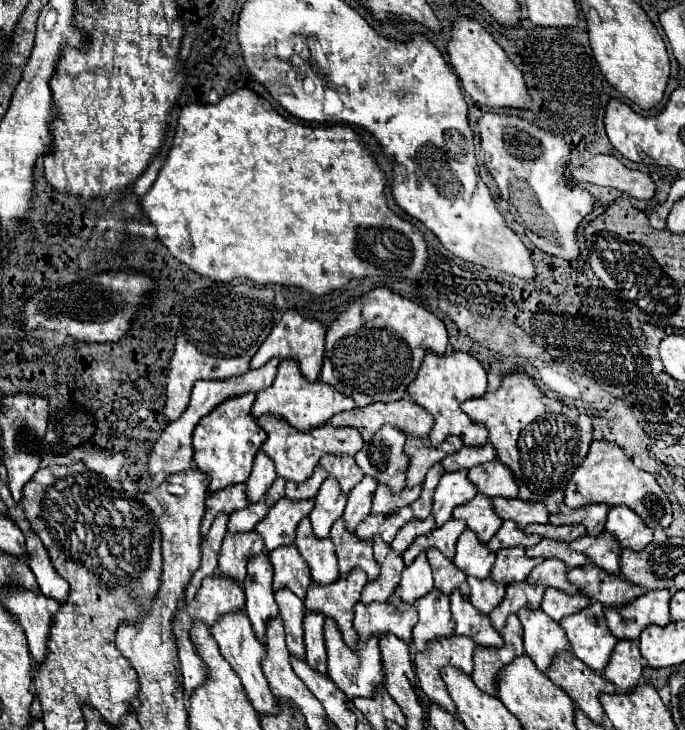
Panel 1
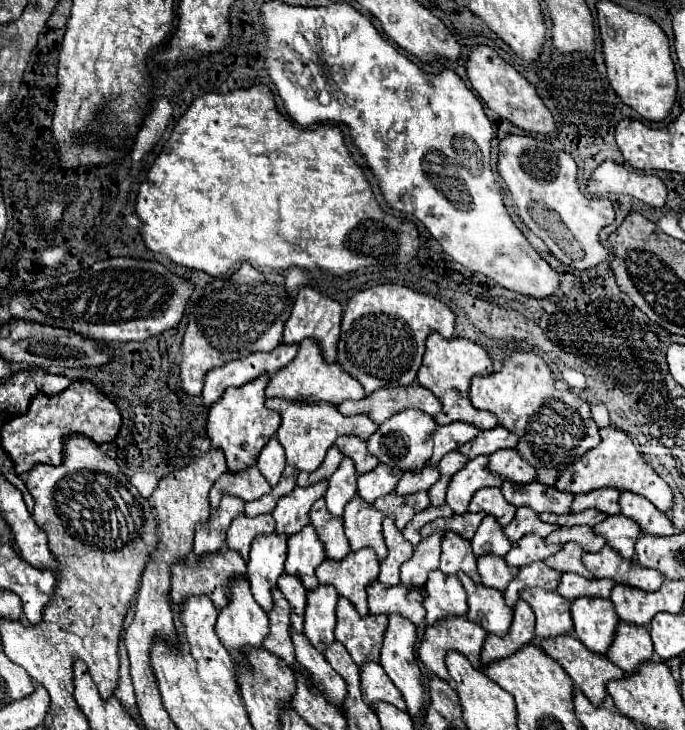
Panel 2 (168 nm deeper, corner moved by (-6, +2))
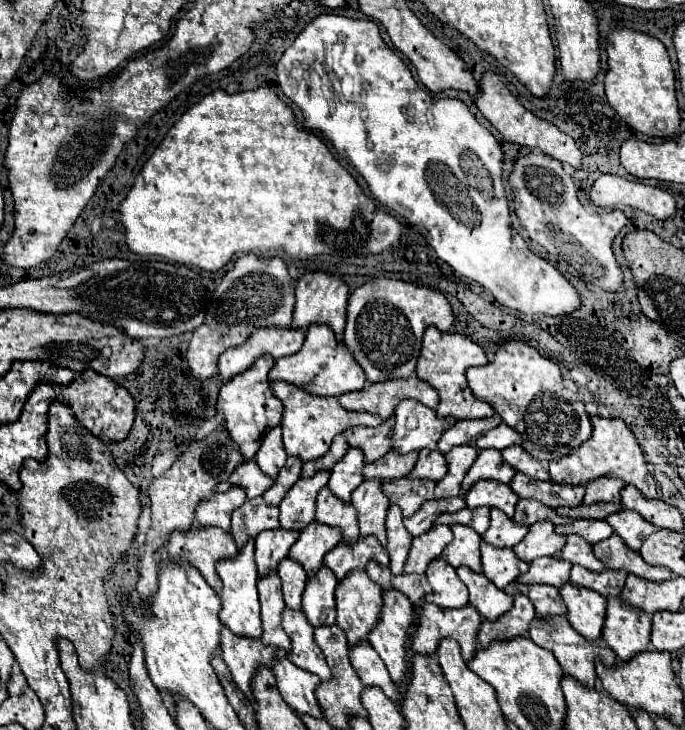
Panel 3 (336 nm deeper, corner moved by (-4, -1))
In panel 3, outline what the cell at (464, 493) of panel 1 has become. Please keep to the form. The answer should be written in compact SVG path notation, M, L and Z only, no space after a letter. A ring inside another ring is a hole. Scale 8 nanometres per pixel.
M484 449L484 451L480 451L478 459L474 461L474 465L470 467L470 471L468 471L466 479L464 479L462 495L466 495L468 489L480 479L492 479L492 481L500 481L500 483L510 483L514 475L516 475L516 469L512 469L502 459L500 451Z

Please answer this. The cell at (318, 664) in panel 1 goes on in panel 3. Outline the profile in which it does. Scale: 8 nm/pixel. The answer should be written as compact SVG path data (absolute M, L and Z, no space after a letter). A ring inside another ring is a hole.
M322 565L316 577L310 577L302 595L302 611L306 613L312 627L336 623L334 589L338 581L332 569Z

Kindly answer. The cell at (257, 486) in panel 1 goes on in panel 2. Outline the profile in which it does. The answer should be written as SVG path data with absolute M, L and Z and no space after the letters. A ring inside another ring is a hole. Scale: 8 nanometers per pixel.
M270 438L270 442L262 448L256 466L262 472L262 476L268 480L270 486L278 484L280 474L286 466L286 458L284 458L284 450L276 438Z

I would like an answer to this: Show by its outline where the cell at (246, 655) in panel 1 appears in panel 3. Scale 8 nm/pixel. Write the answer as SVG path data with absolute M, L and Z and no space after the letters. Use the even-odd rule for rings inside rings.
M250 537L248 543L238 551L238 555L234 555L230 559L220 559L216 563L216 571L224 583L222 593L220 593L220 599L222 599L220 621L236 635L260 637L262 621L260 621L260 601L258 601L258 591L256 591L258 569L256 569L256 561L254 561L254 539Z

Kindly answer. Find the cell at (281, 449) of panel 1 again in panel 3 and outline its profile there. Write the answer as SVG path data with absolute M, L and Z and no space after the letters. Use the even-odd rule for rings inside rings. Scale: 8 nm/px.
M288 381L272 383L274 395L284 403L282 415L282 431L284 431L284 447L288 455L300 457L302 461L320 459L334 439L334 435L346 431L348 427L380 425L380 417L364 411L348 411L340 405L336 397L312 397L312 393L304 393L304 389L296 389L296 385L288 385Z

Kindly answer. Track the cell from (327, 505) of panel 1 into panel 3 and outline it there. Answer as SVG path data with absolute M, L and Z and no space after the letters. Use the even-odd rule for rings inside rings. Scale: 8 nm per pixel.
M350 447L348 453L332 467L328 487L344 503L350 503L352 491L364 481L362 467L364 467L364 453L360 449L354 449L354 447Z

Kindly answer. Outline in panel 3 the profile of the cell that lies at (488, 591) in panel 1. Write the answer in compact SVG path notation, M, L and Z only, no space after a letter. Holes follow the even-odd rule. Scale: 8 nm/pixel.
M486 541L480 543L484 575L498 587L504 589L508 583L516 581L518 575L528 571L530 563L516 557L510 547L494 547Z

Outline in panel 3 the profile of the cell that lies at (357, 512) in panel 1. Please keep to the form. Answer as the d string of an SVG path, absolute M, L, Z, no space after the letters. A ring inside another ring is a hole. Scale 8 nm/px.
M390 451L384 457L380 457L378 461L368 463L364 467L364 479L390 481L396 477L404 477L412 471L412 467L416 465L416 459L418 459L418 451L412 451L408 455L400 455L396 451Z

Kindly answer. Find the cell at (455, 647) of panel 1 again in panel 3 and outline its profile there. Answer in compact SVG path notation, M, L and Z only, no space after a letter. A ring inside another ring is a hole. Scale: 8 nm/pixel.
M422 603L422 611L420 611L420 617L418 617L418 627L416 627L416 633L412 635L412 647L414 647L416 653L432 655L436 651L440 639L452 637L452 639L458 641L462 657L472 659L474 651L476 651L476 637L478 637L480 625L482 625L482 617L470 603L464 605L464 607L458 607L458 609L444 609L444 607L438 607L434 603Z

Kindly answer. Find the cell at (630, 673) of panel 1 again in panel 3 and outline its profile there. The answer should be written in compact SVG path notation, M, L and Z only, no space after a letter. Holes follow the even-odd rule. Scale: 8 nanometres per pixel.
M608 597L602 639L622 661L628 661L636 653L650 649L650 615L630 609L620 597Z

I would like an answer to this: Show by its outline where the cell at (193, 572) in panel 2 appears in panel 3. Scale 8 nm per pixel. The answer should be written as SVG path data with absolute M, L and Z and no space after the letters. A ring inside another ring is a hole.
M190 527L186 533L174 531L168 539L170 557L188 559L208 581L208 585L220 593L220 577L216 573L216 561L224 557L234 557L238 547L232 533L216 527Z

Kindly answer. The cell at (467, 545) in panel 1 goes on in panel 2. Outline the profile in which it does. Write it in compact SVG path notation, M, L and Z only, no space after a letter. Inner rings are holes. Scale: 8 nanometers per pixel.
M486 516L480 522L480 526L478 526L474 538L470 540L470 544L472 544L472 552L474 552L476 558L480 558L484 554L504 556L512 546L510 542L506 542L506 536L504 536L502 528L490 516Z

